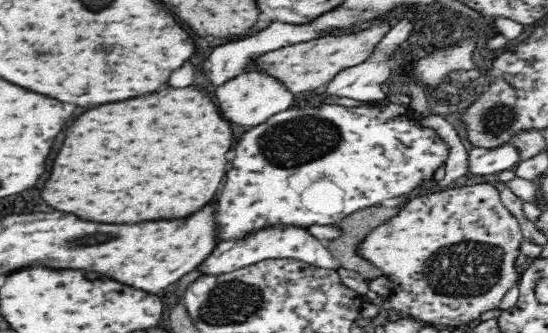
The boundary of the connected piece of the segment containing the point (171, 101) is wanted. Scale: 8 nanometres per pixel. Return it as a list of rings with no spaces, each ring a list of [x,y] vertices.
[[[166,87],[152,95],[88,111],[80,117],[80,121],[76,121],[76,125],[70,125],[42,197],[58,211],[74,213],[80,219],[100,223],[140,223],[188,217],[210,203],[216,195],[222,175],[226,173],[226,153],[230,149],[230,123],[220,115],[212,97],[198,87]]]

